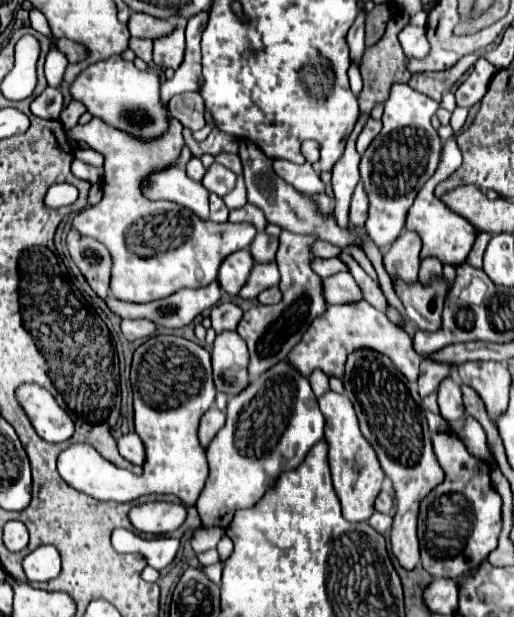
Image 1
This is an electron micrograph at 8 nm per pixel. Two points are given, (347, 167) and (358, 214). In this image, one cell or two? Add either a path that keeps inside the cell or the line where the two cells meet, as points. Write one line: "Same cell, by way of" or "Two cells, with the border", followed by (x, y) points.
Two cells, with the border (350, 226), (348, 218), (350, 202), (354, 190), (356, 189), (356, 186), (359, 183), (361, 183)

